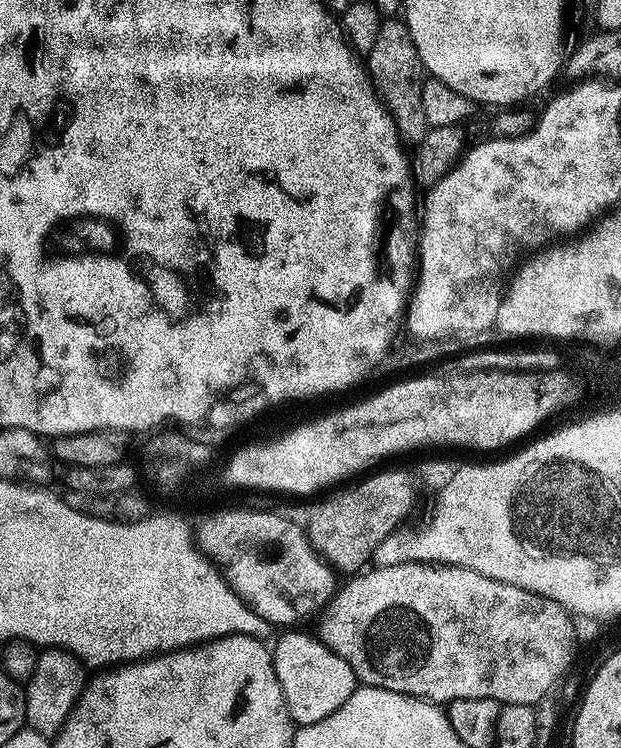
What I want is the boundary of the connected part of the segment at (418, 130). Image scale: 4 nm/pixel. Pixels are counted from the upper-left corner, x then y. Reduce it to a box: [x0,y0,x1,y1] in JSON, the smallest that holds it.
[366,18,426,146]

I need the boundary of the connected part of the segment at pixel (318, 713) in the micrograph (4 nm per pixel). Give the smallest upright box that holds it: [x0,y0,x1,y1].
[271,630,358,725]

